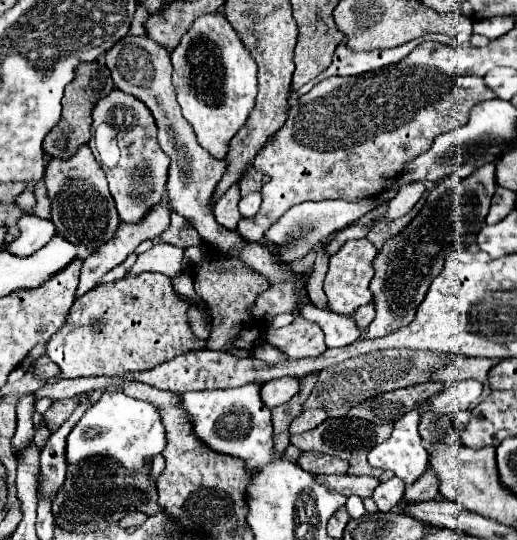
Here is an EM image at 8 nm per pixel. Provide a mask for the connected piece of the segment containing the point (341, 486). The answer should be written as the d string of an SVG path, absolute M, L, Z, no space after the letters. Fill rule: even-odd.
M318 474L316 478L324 486L328 486L328 490L340 492L344 496L358 494L362 498L372 496L374 488L380 484L376 478L370 478L370 476L324 476L324 474Z

